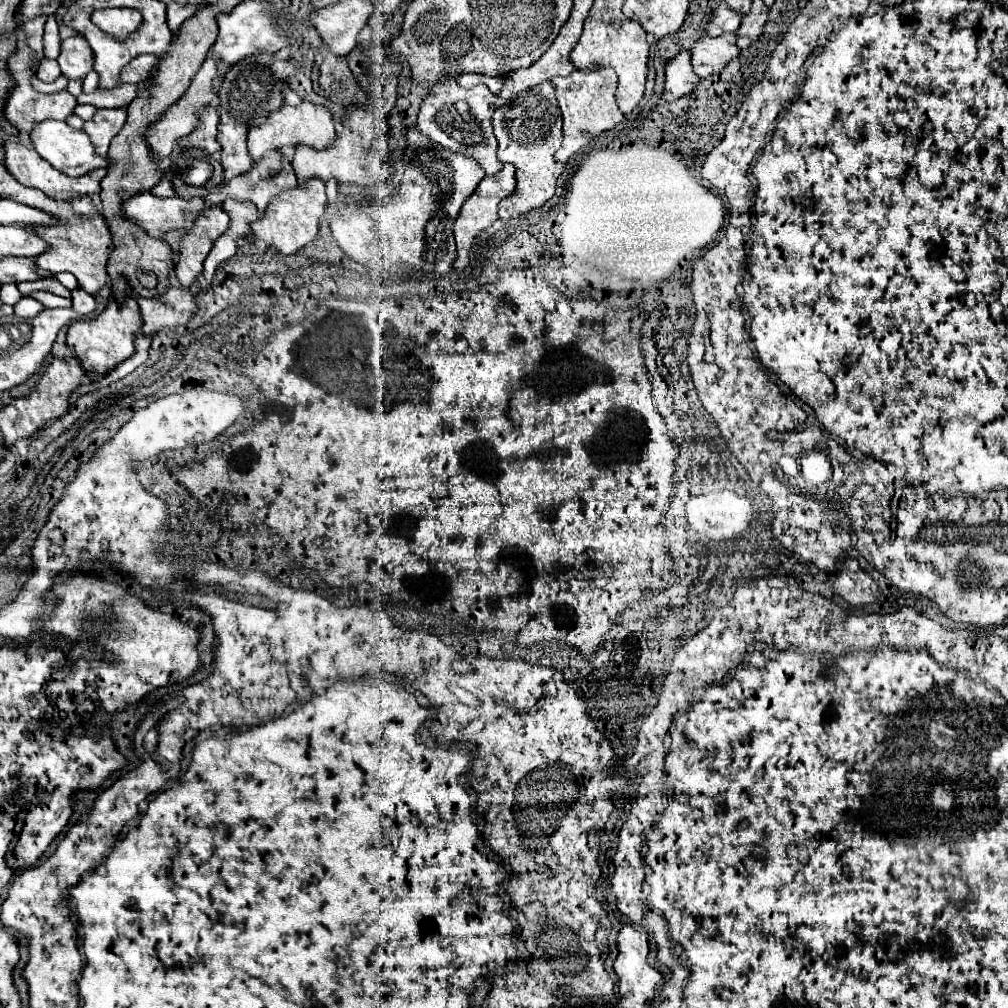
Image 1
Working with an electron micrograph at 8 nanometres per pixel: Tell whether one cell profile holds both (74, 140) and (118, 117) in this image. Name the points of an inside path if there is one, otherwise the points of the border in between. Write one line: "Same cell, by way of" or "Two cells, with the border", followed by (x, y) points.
Two cells, with the border (83, 129), (91, 138), (91, 141), (95, 146), (95, 151), (99, 155), (107, 156)

